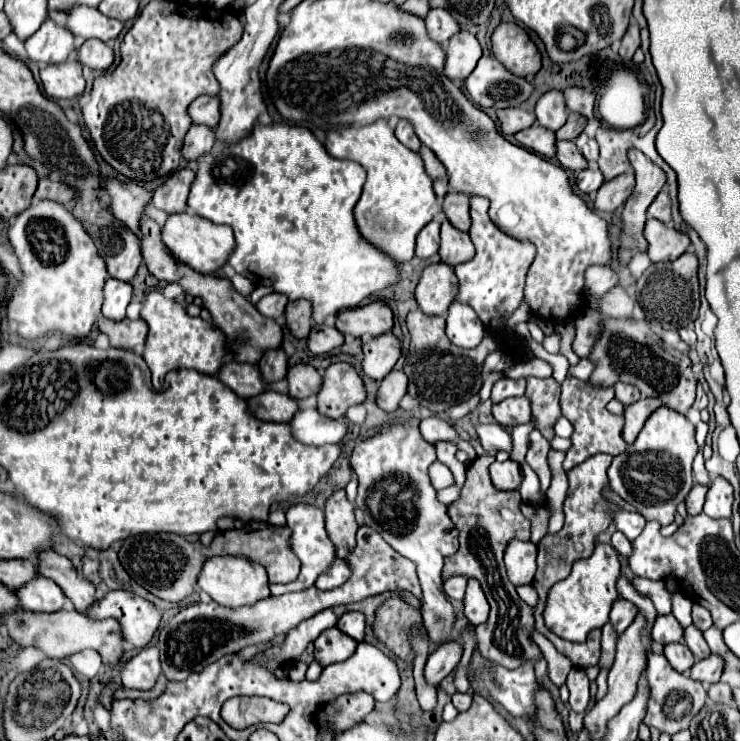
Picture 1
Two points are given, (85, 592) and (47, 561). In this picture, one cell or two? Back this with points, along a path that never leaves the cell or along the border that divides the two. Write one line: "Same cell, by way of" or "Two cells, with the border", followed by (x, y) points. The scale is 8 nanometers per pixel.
Same cell, by way of (66, 572)

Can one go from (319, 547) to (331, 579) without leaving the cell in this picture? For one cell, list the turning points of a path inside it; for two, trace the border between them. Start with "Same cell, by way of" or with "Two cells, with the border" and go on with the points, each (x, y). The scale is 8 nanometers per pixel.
Two cells, with the border (315, 585), (316, 580), (322, 574), (324, 574), (324, 572), (329, 571), (329, 569), (332, 567), (332, 564), (335, 564), (337, 557)

